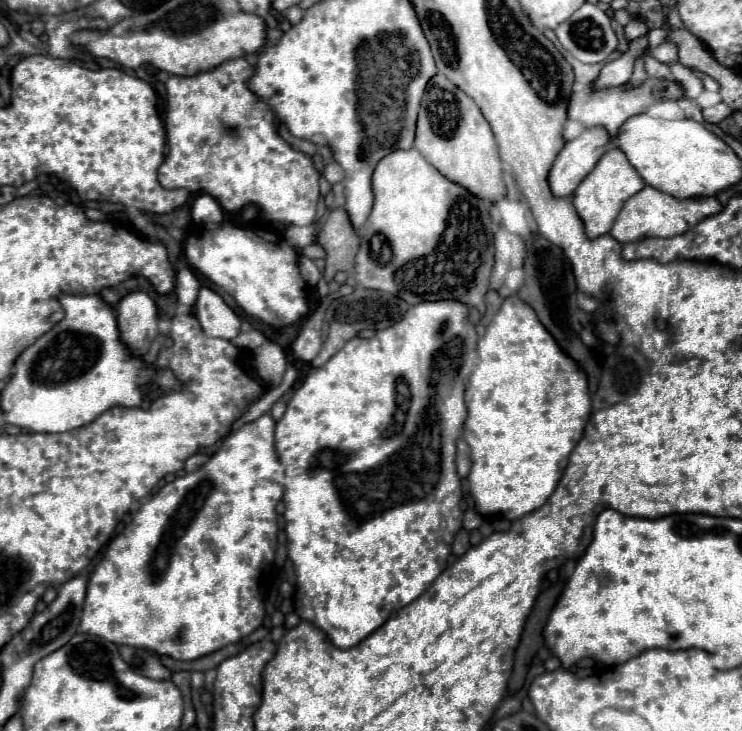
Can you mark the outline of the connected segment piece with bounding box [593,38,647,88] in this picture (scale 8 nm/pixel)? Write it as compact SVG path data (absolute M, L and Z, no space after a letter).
M637 38L629 44L629 50L621 54L619 58L607 62L599 76L593 80L593 88L617 88L627 84L633 72L633 62L639 54L643 54L647 48L647 38Z

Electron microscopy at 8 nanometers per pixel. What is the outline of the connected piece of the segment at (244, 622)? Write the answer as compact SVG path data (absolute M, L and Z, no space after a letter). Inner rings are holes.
M263 414L261 418L257 418L257 420L241 426L239 430L231 432L225 438L223 446L199 470L175 478L173 482L165 484L149 502L145 502L141 506L141 510L133 516L133 520L123 528L123 532L117 534L107 544L103 558L99 560L95 570L91 572L79 630L87 632L87 634L101 636L101 638L105 638L113 644L127 644L127 646L135 646L135 648L147 648L147 650L153 650L161 656L173 656L177 660L195 660L199 656L207 656L207 654L217 652L227 644L235 644L241 638L255 632L263 624L263 616L265 616L263 598L261 598L255 574L259 572L259 568L263 564L273 562L273 558L275 558L275 548L277 548L277 514L275 514L275 506L283 496L283 486L277 480L277 478L283 476L283 466L277 460L273 438L275 438L275 420L269 414ZM215 526L219 528L217 536L213 534Z

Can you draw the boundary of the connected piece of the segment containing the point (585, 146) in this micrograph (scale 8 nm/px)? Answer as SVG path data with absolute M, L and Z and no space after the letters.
M589 128L579 138L567 142L549 170L547 182L553 196L571 196L581 180L593 170L597 160L605 154L605 144L609 140L611 138L605 128Z

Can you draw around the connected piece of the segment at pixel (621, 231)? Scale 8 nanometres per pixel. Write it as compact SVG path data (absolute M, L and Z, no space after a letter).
M645 186L641 192L637 192L635 196L631 196L623 210L619 212L615 226L611 230L611 236L621 242L637 242L643 240L647 236L659 236L659 238L671 238L671 236L679 236L683 232L687 232L689 228L693 228L699 220L713 216L721 212L721 202L715 196L709 198L689 198L689 200L677 200L669 194L663 194L651 186Z

